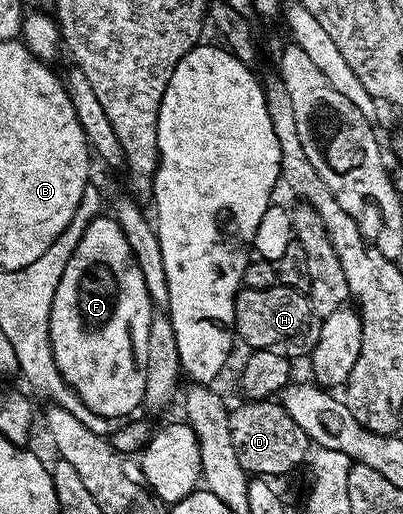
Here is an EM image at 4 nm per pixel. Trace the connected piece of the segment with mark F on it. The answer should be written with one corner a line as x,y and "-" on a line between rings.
110,215
93,218
89,227
85,227
85,235
81,235
81,243
77,243
77,251
73,251
73,259
69,259
69,264
65,266
61,283
57,283
57,295
53,295
49,319
49,335
57,371
61,371
65,383
83,400
85,407
97,415
108,419
130,418
130,413
142,406
152,312
151,296
149,291
145,291
145,279
129,247
129,239
125,239
125,231
121,231

